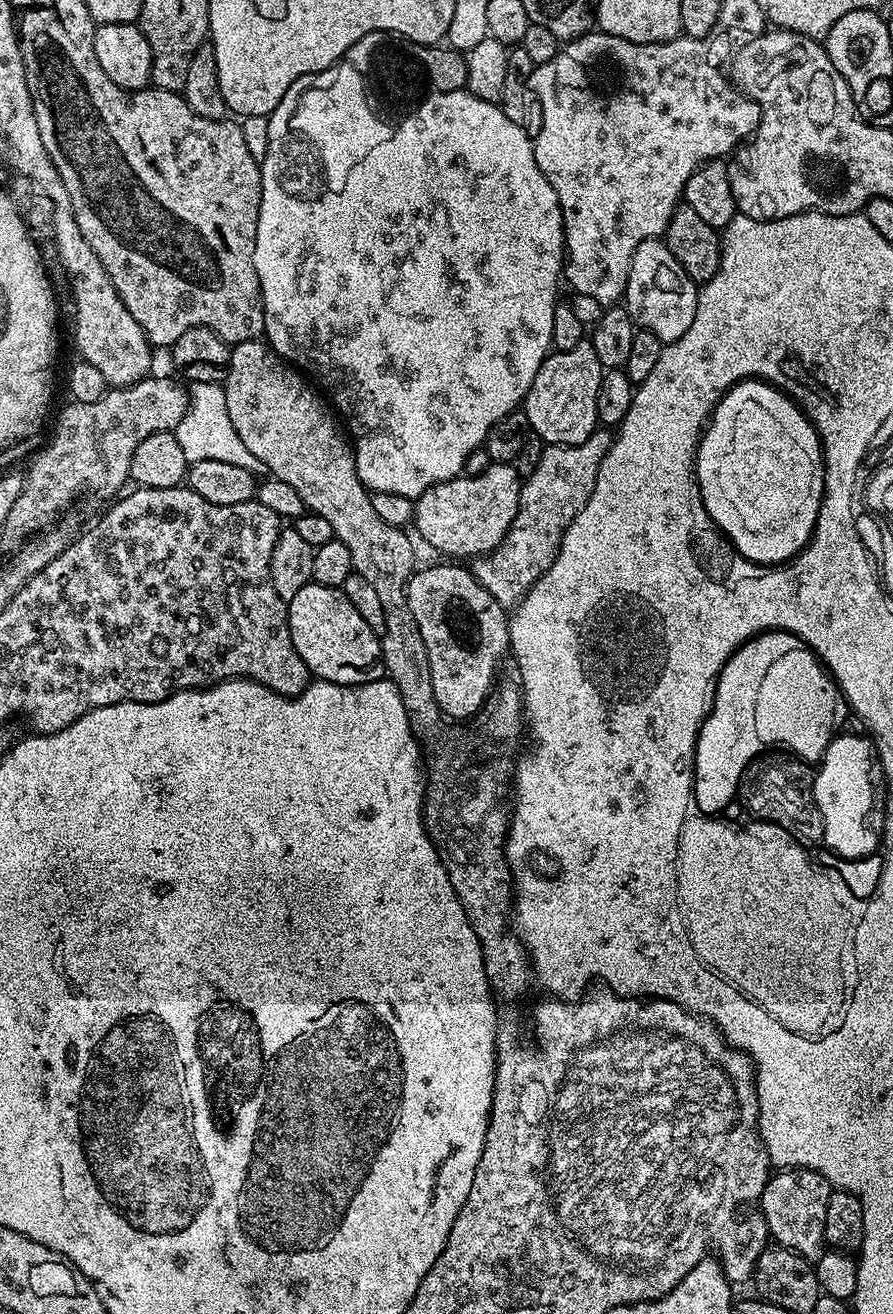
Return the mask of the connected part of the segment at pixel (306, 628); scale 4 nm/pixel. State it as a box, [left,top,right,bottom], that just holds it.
[287,582,386,686]

